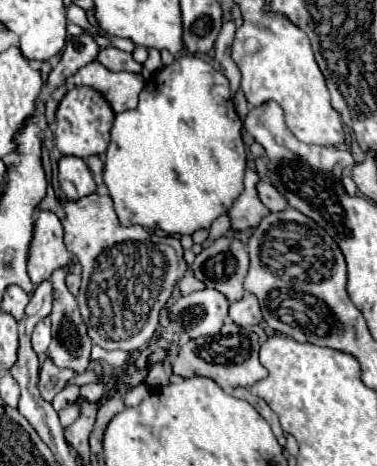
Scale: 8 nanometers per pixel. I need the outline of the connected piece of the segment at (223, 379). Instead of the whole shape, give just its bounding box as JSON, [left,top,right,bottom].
[173,320,269,392]

